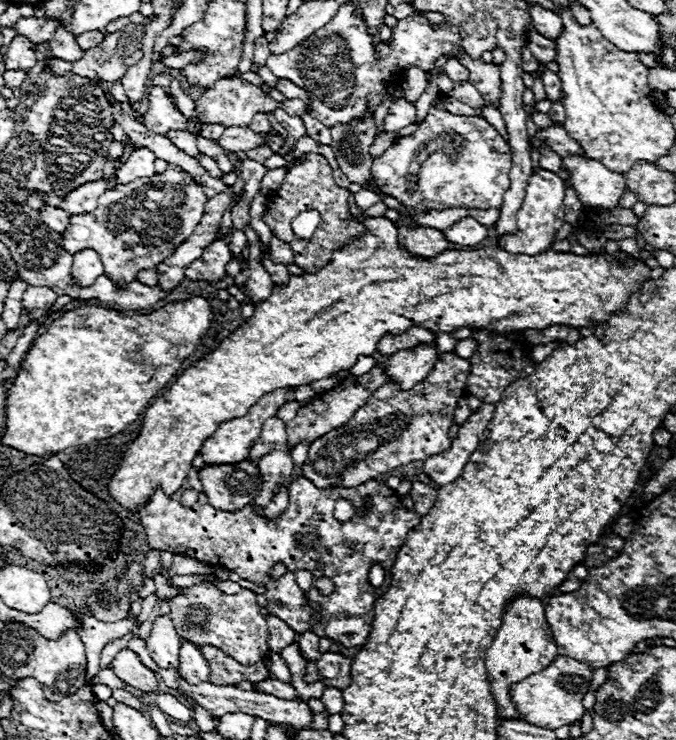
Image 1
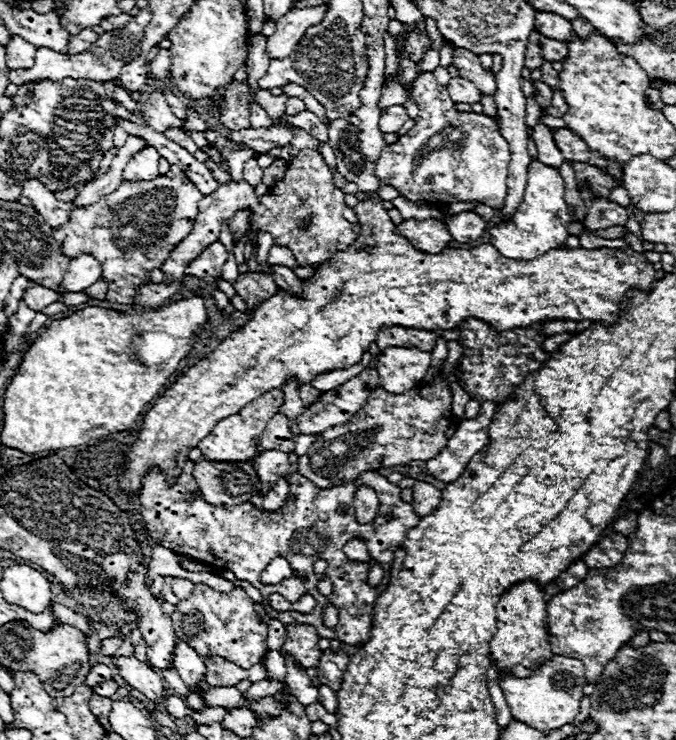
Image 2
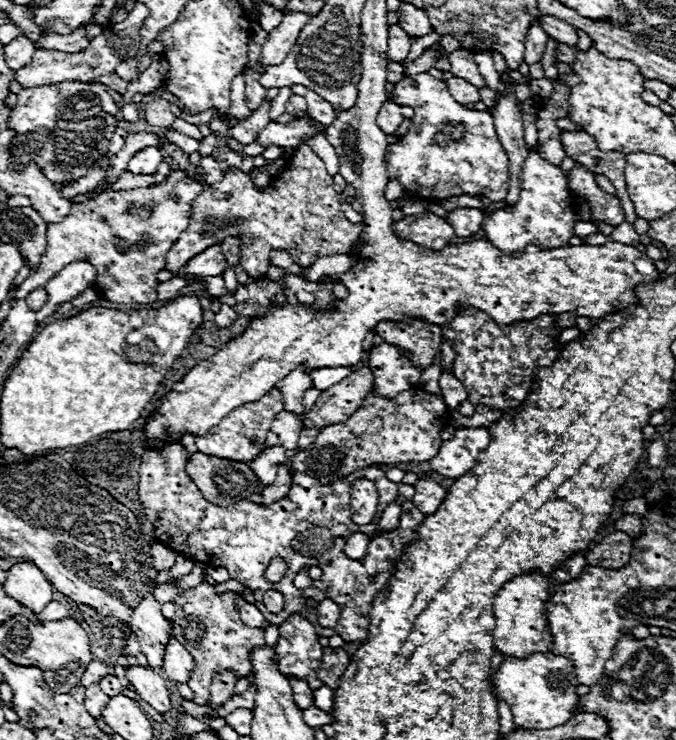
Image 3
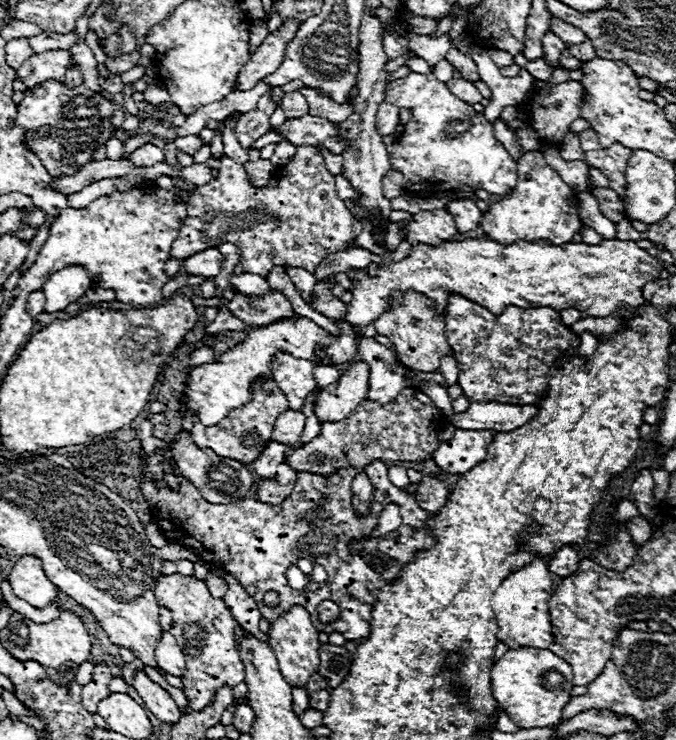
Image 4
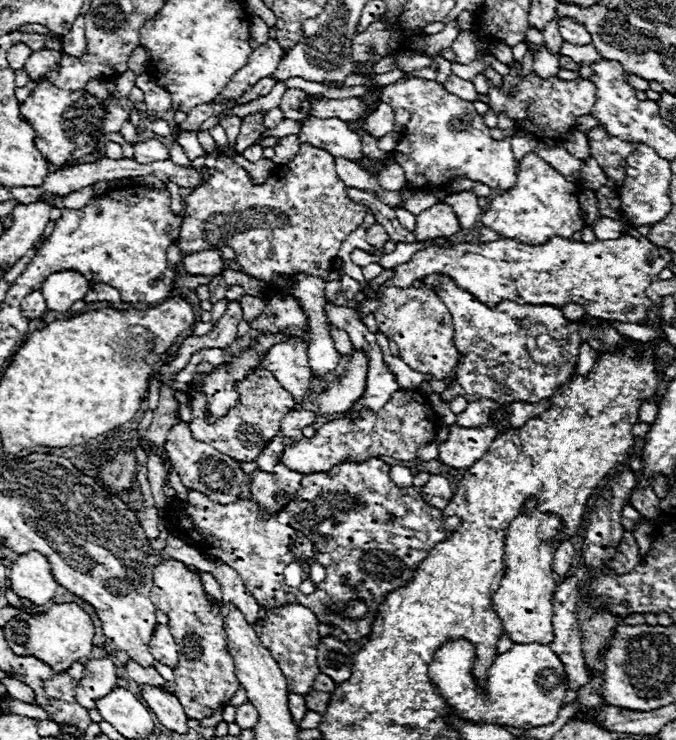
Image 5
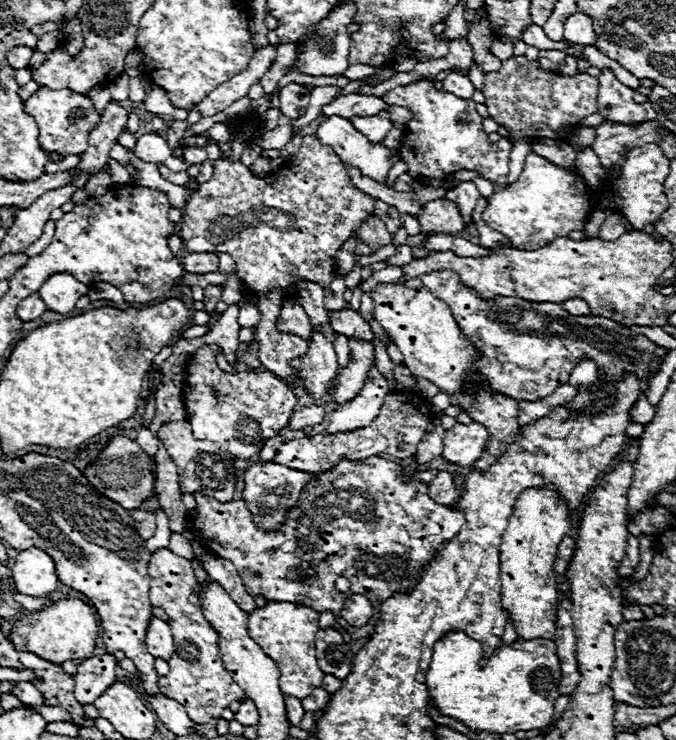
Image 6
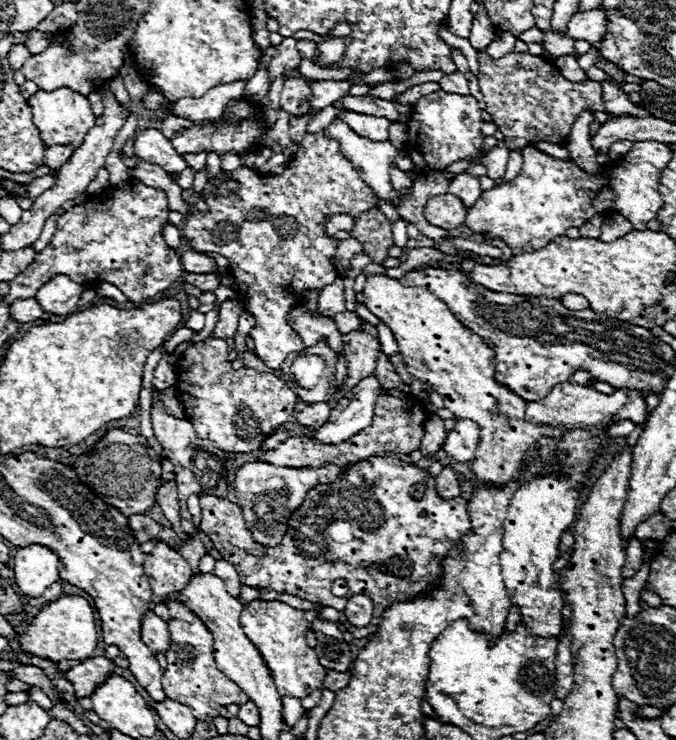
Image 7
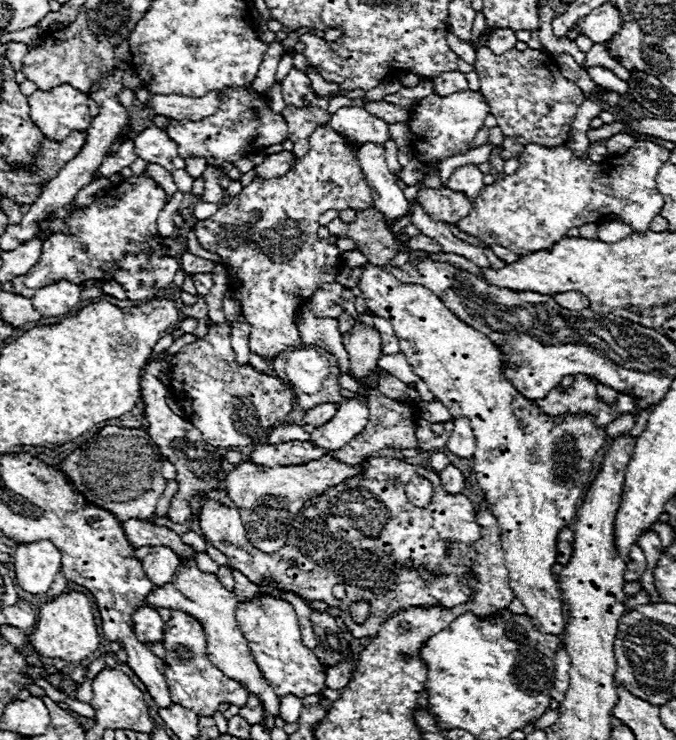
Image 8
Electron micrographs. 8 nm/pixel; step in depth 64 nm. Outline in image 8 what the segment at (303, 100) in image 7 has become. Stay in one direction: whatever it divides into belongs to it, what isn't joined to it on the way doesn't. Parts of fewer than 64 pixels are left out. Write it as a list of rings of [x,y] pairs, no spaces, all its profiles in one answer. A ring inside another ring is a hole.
[[[292,68],[282,82],[282,98],[284,98],[286,106],[296,106],[296,108],[308,106],[314,100],[314,90],[310,86],[308,76],[304,72]]]

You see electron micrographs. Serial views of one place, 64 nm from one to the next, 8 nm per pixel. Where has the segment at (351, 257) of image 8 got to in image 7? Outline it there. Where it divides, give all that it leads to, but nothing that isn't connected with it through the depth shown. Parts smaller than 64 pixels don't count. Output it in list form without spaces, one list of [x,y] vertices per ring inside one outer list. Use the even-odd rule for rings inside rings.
[[[364,253],[355,254],[350,260],[351,271],[348,273],[348,277],[355,278],[365,266],[372,262],[371,258]]]

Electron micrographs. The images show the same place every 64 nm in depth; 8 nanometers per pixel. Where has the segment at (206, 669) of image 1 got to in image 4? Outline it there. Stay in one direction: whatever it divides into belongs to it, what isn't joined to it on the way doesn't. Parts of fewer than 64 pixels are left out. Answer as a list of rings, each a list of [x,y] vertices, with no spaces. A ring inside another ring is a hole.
[[[162,632],[162,640],[156,648],[156,658],[158,668],[176,678],[182,678],[182,674],[186,672],[186,656],[170,632]]]

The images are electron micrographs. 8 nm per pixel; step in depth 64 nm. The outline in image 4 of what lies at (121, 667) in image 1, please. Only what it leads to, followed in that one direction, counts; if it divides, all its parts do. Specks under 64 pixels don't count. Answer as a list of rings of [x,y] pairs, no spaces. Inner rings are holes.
[[[136,672],[134,674],[134,684],[132,684],[138,692],[138,696],[144,700],[146,708],[162,722],[166,724],[176,724],[182,716],[182,710],[176,706],[176,702],[172,700],[172,696],[156,682],[152,682],[148,678],[148,674],[144,672]]]

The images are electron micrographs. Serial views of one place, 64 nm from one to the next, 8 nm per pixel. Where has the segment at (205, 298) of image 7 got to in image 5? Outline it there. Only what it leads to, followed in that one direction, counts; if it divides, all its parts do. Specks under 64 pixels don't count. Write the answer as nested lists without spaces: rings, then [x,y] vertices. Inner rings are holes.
[[[214,276],[208,288],[210,288],[210,302],[212,304],[218,302],[218,300],[222,300],[226,296],[226,292],[228,292],[228,284],[224,282],[222,276]]]

